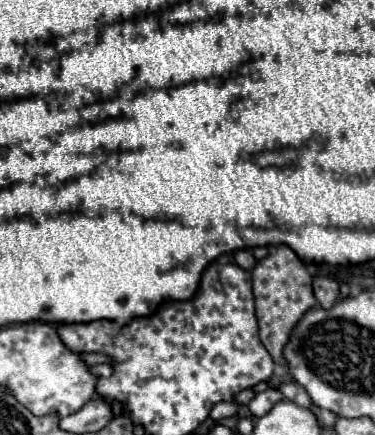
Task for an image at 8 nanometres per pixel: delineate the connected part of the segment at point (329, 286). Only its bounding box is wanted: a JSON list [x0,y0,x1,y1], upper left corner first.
[313,277,339,309]

